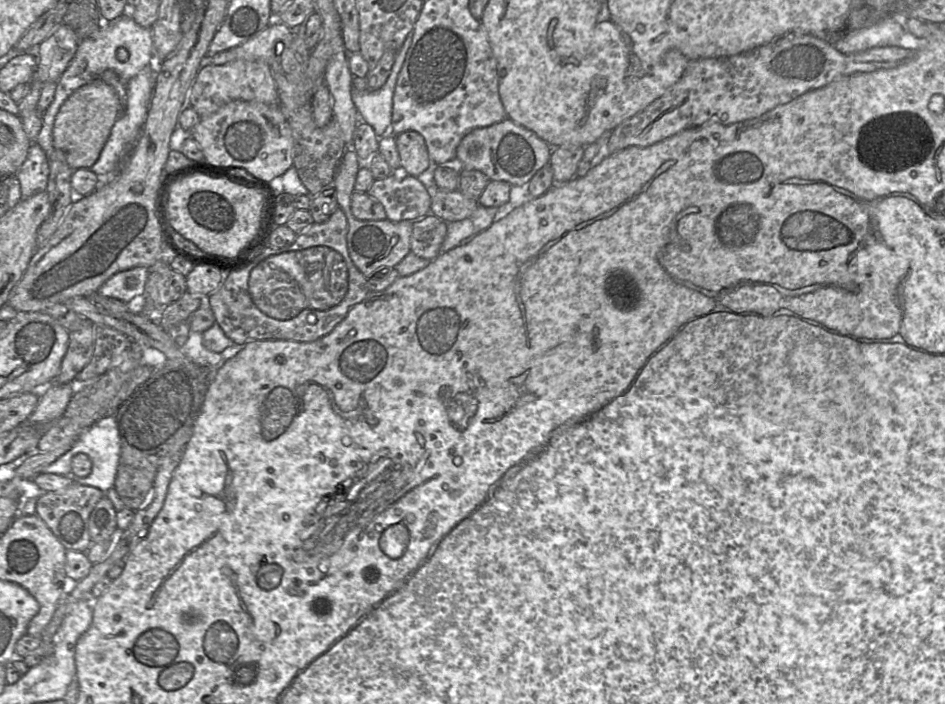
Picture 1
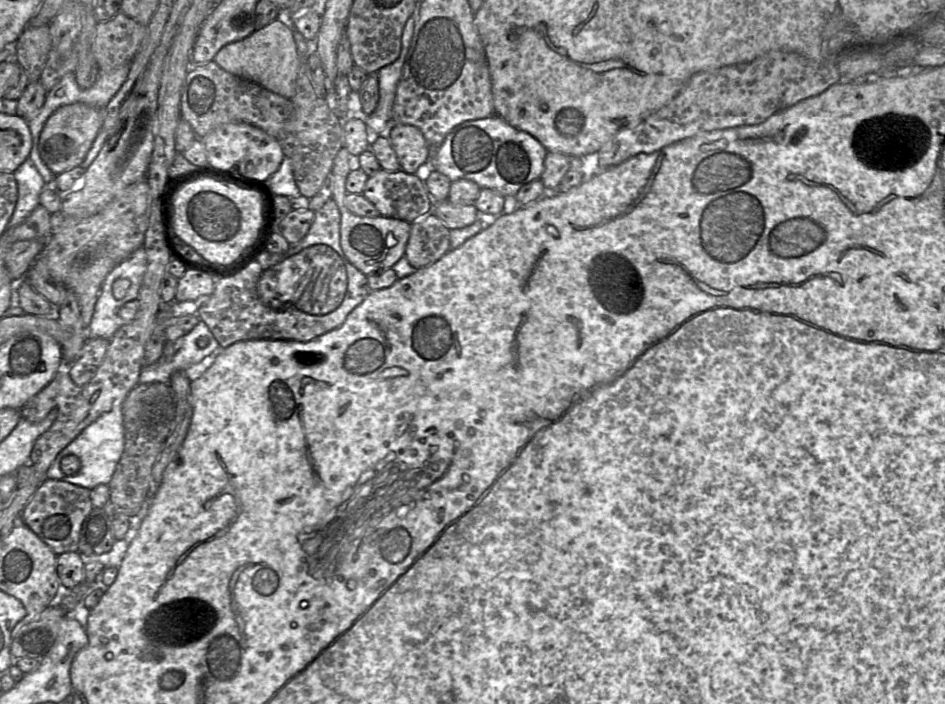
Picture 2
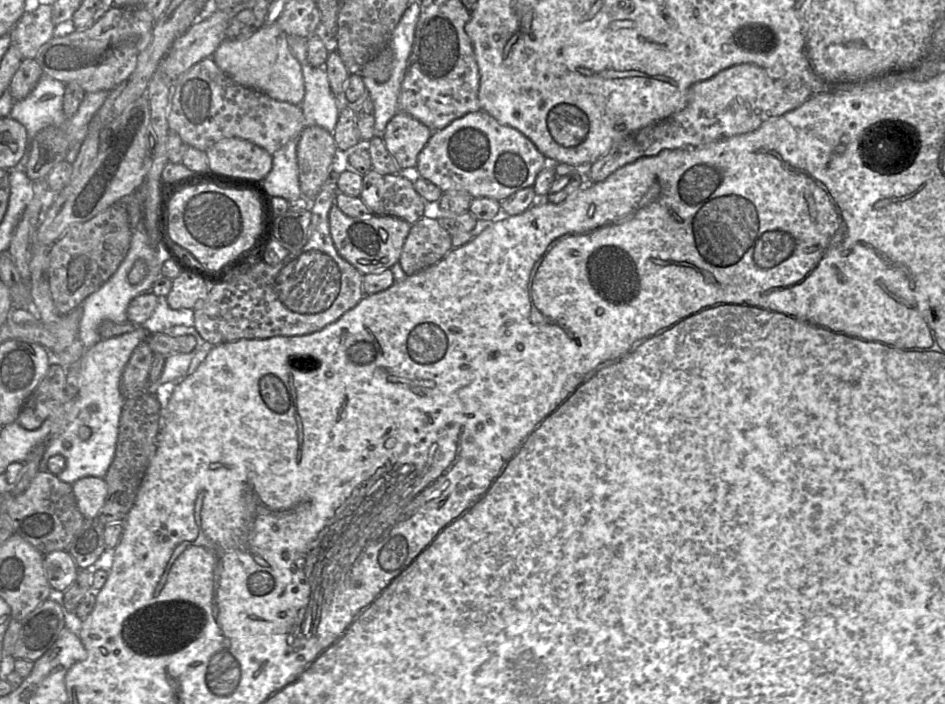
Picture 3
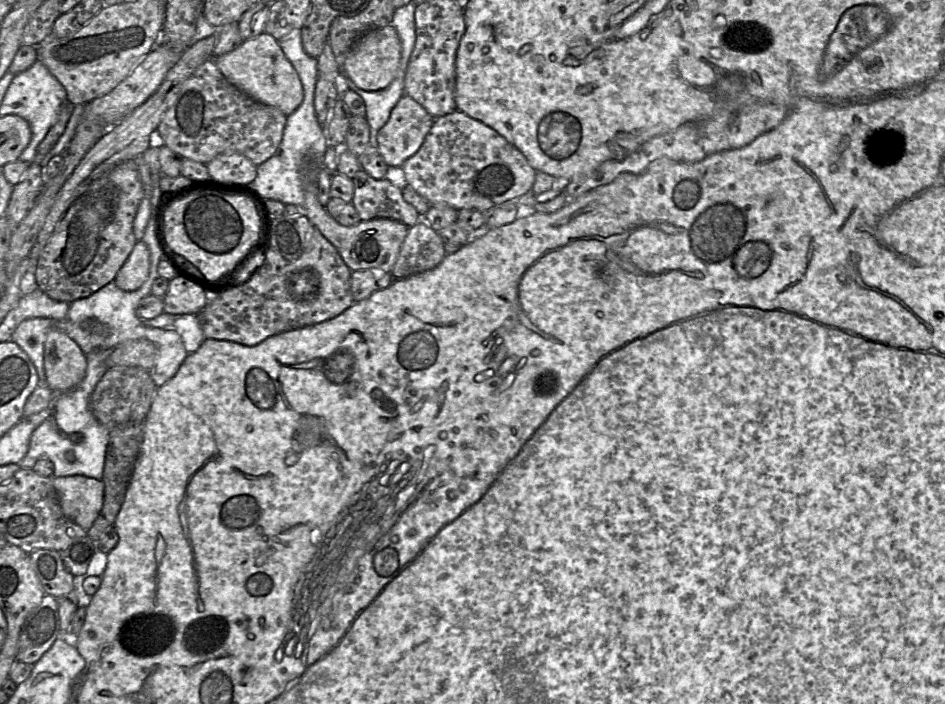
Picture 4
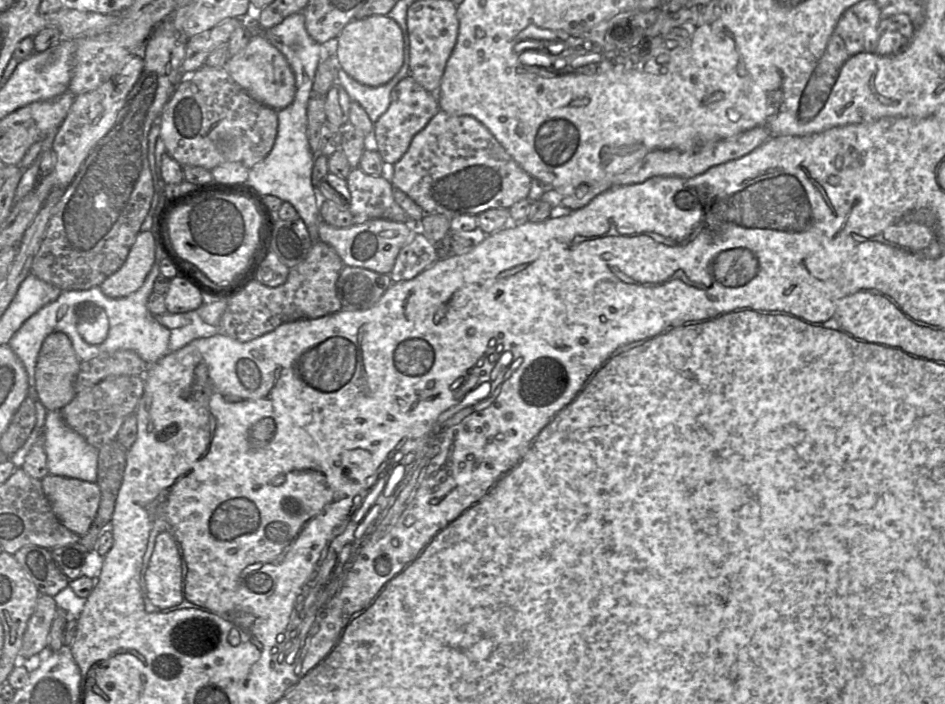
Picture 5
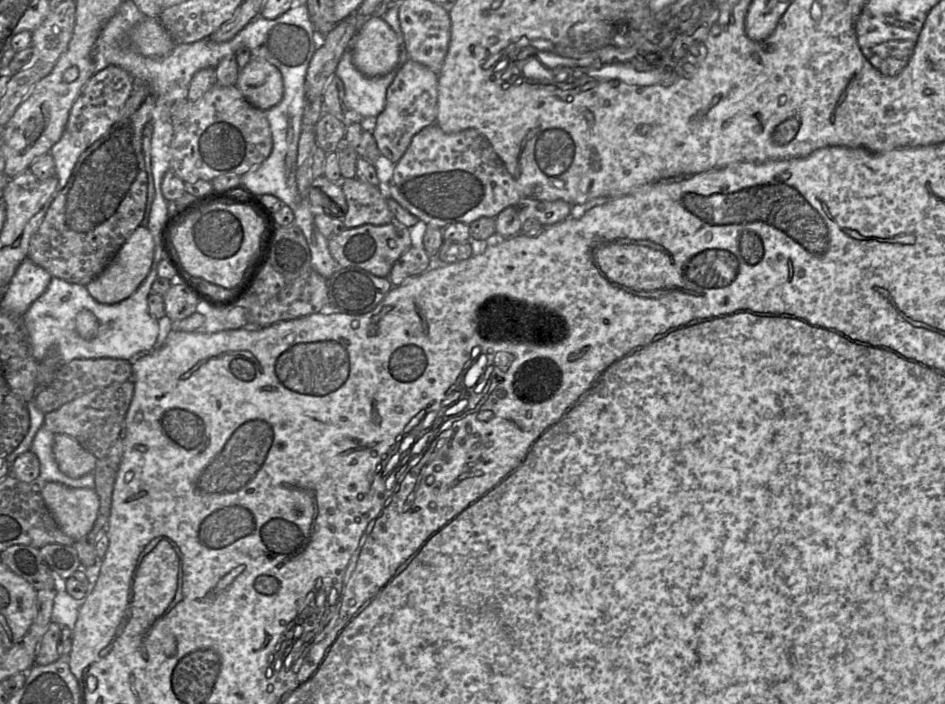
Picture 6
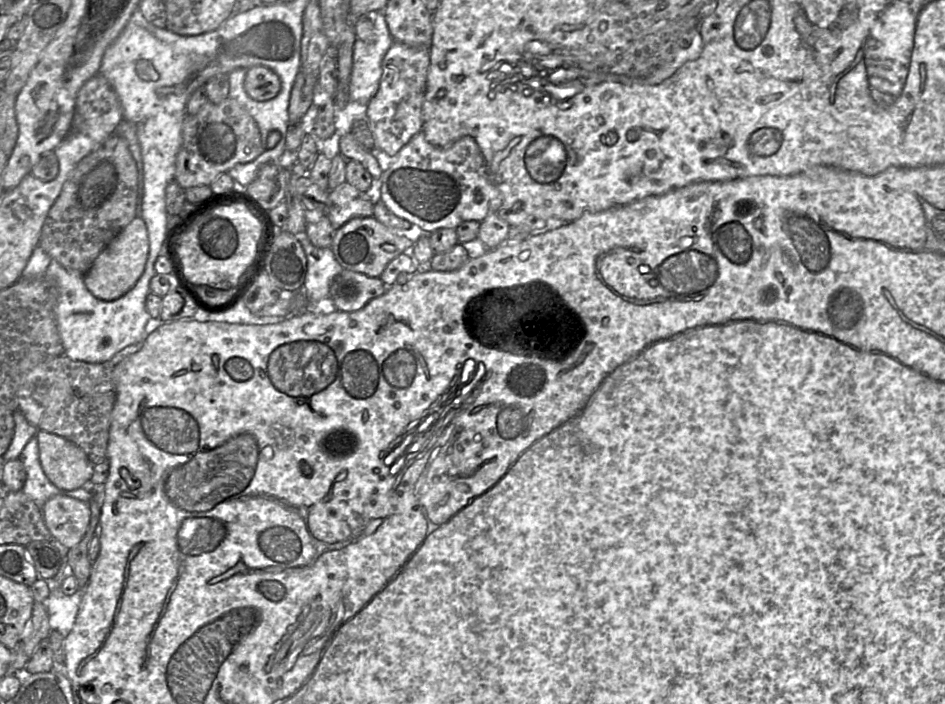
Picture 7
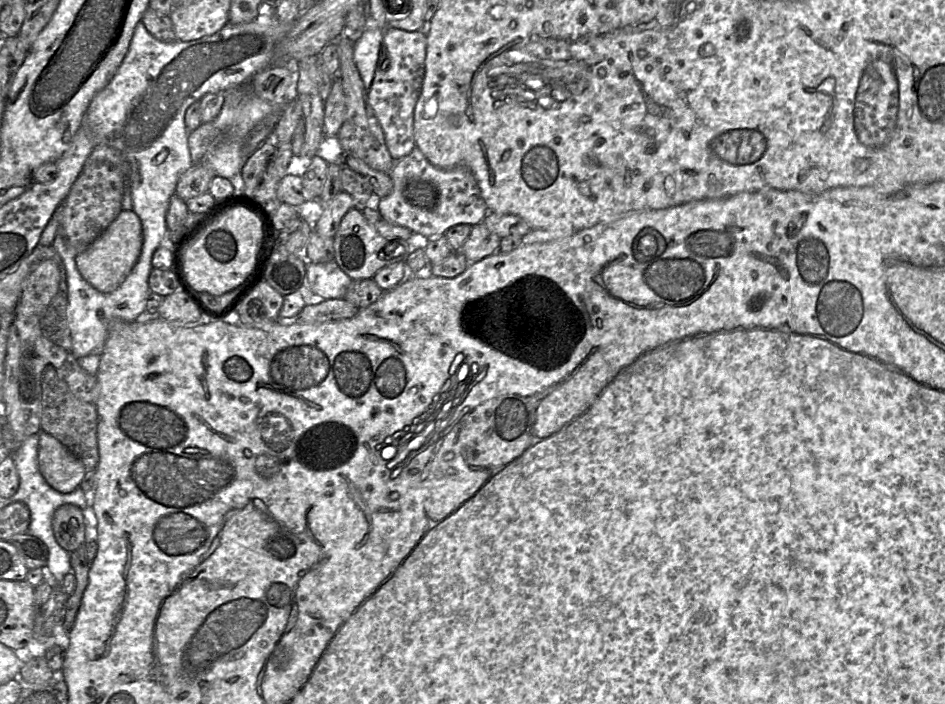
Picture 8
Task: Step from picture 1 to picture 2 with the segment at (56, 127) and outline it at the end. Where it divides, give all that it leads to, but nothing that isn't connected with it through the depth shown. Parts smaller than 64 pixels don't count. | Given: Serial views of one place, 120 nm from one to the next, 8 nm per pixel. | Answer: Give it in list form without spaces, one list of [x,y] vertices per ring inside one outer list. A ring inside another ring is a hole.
[[[78,102],[59,107],[47,119],[40,133],[38,151],[54,175],[81,166],[103,124],[102,109]]]

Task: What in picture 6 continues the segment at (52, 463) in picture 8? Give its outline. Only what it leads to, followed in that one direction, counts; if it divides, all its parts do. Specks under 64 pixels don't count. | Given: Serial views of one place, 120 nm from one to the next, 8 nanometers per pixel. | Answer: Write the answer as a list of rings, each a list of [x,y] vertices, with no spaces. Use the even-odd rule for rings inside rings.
[[[55,434],[53,455],[60,471],[73,479],[93,472],[97,463],[92,453],[64,434]]]

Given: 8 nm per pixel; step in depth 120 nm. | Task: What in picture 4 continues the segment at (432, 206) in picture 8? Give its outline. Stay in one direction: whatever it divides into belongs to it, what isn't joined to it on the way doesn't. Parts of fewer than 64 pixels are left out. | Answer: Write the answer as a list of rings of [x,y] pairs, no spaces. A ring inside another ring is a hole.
[[[460,110],[435,118],[420,149],[401,166],[408,185],[431,205],[482,212],[532,189],[536,171],[503,136]]]

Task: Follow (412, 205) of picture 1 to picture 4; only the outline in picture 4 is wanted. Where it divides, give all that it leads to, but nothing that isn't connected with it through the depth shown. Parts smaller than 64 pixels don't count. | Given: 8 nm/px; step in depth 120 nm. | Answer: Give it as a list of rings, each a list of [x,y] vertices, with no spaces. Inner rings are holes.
[[[363,169],[352,179],[354,194],[351,203],[362,221],[388,218],[412,227],[423,219],[418,211],[404,200],[402,190],[389,180],[375,179]]]

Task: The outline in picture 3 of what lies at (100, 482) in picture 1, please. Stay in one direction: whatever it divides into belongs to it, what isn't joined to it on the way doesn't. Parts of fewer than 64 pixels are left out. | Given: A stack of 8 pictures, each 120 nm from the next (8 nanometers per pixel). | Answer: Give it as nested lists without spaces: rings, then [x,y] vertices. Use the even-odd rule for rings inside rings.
[[[139,327],[136,330],[102,339],[86,349],[80,363],[80,387],[77,394],[79,415],[59,435],[49,438],[39,470],[49,472],[49,458],[62,455],[66,459],[65,469],[57,477],[72,485],[77,480],[93,476],[104,478],[113,461],[118,439],[119,421],[124,405],[120,381],[123,369],[135,348],[145,341],[148,333]]]

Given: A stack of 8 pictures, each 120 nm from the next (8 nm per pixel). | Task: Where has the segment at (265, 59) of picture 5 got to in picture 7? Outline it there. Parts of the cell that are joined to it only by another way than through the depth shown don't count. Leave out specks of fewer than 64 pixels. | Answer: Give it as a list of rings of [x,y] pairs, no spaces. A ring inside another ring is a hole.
[[[267,67],[248,68],[244,87],[247,94],[256,101],[268,101],[275,98],[281,90],[279,76]]]

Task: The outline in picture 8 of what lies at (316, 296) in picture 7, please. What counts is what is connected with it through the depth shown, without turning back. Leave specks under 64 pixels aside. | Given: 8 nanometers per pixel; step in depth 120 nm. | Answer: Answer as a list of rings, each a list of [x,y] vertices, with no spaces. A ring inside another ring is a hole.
[[[335,260],[327,263],[306,265],[310,290],[326,299],[342,299],[352,279],[346,275]]]

